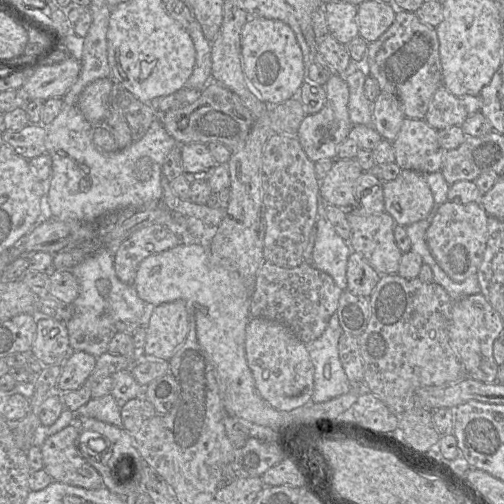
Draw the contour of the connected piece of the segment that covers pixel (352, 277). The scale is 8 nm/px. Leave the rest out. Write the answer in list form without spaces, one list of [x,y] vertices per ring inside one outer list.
[[[352,251],[348,257],[346,277],[348,291],[370,297],[381,276],[360,254]]]

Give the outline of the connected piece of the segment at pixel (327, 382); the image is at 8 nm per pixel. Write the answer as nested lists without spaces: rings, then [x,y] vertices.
[[[335,312],[323,334],[306,344],[310,360],[314,367],[314,388],[311,401],[327,402],[346,394],[350,384],[339,359],[338,342],[344,331]]]

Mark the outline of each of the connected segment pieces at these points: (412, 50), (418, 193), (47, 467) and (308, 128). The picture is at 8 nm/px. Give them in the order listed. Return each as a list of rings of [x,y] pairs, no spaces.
[[[399,11],[386,32],[368,44],[362,66],[377,80],[381,91],[399,99],[406,118],[425,119],[432,97],[442,85],[436,29],[423,23],[415,12]]]
[[[402,170],[394,180],[384,182],[383,191],[384,211],[403,227],[427,218],[433,208],[425,174]]]
[[[78,419],[49,436],[41,446],[43,469],[54,481],[85,489],[98,489],[103,484],[100,473],[79,450]]]
[[[340,75],[329,77],[324,85],[326,102],[323,108],[315,114],[306,115],[299,126],[297,138],[307,157],[314,163],[323,159],[337,159],[338,148],[349,136],[353,126],[349,117],[349,88],[345,78]]]

